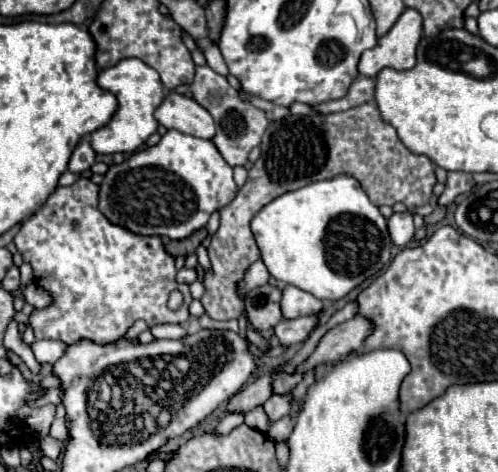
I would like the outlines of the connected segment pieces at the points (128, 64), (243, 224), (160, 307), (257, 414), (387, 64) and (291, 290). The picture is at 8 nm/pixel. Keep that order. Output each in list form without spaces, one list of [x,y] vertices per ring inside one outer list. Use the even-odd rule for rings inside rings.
[[[125,58],[111,68],[105,68],[97,76],[97,86],[109,90],[117,98],[117,112],[113,118],[99,130],[89,134],[91,148],[97,154],[115,154],[115,152],[135,152],[153,132],[157,132],[159,122],[155,120],[155,108],[161,104],[165,90],[159,82],[159,74],[137,58]]]
[[[367,102],[323,118],[287,116],[285,120],[273,122],[263,134],[261,158],[249,170],[249,178],[245,186],[239,188],[235,200],[221,210],[219,230],[213,234],[209,244],[211,270],[203,272],[205,294],[201,304],[213,320],[245,316],[245,300],[237,286],[249,266],[261,258],[255,238],[249,230],[251,218],[277,196],[319,180],[333,178],[337,174],[349,174],[357,178],[375,206],[393,206],[395,202],[403,202],[407,208],[423,206],[429,202],[431,190],[437,182],[431,160],[427,156],[413,154],[399,140],[395,128],[383,122],[375,102]]]
[[[79,178],[71,186],[57,186],[57,190],[47,198],[45,206],[35,212],[29,220],[25,220],[15,234],[13,242],[23,258],[33,268],[35,282],[53,294],[53,304],[43,310],[33,310],[29,324],[33,326],[37,340],[61,340],[71,344],[81,338],[95,340],[99,344],[117,340],[125,336],[125,332],[135,324],[135,320],[143,318],[149,326],[155,324],[183,324],[189,318],[189,302],[193,300],[187,284],[175,282],[175,260],[165,252],[165,246],[159,236],[135,236],[125,228],[111,224],[97,208],[97,192],[99,186],[89,178]],[[77,220],[79,228],[73,228],[71,222]],[[179,290],[183,294],[183,304],[177,310],[167,306],[169,294]]]
[[[261,406],[245,414],[245,424],[247,424],[249,428],[259,430],[259,432],[267,432],[267,430],[269,430],[269,426],[267,426],[267,416],[263,416],[263,408],[261,408]]]
[[[407,8],[395,26],[377,40],[377,46],[363,52],[359,58],[359,74],[375,78],[383,68],[407,70],[417,64],[417,44],[421,40],[421,16],[413,8]]]
[[[285,286],[281,298],[281,310],[285,318],[315,316],[323,310],[323,302],[305,290],[299,290],[295,286]]]

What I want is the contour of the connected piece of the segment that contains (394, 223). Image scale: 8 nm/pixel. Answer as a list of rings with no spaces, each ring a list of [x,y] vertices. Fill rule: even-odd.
[[[395,212],[389,220],[389,236],[391,236],[391,242],[395,246],[405,246],[413,234],[415,234],[415,226],[413,226],[413,216],[409,212]]]

